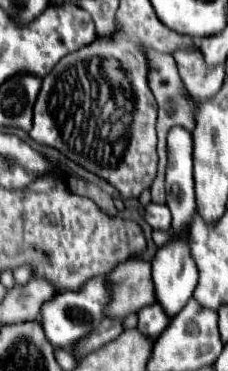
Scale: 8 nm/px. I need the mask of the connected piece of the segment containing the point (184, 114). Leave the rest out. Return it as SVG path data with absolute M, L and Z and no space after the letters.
M151 52L149 54L149 60L151 60L151 70L149 70L149 86L155 94L155 100L159 104L159 118L157 118L156 131L159 136L159 144L157 144L157 154L159 154L159 172L157 172L157 178L155 182L151 184L150 193L151 201L154 203L165 204L166 203L166 190L165 190L165 166L167 166L167 144L165 144L165 138L167 138L167 130L175 124L179 126L193 126L195 128L195 116L193 116L193 110L197 110L197 102L193 100L193 96L185 90L185 84L181 82L181 76L179 76L179 70L177 70L177 62L171 54L157 54L157 52Z

